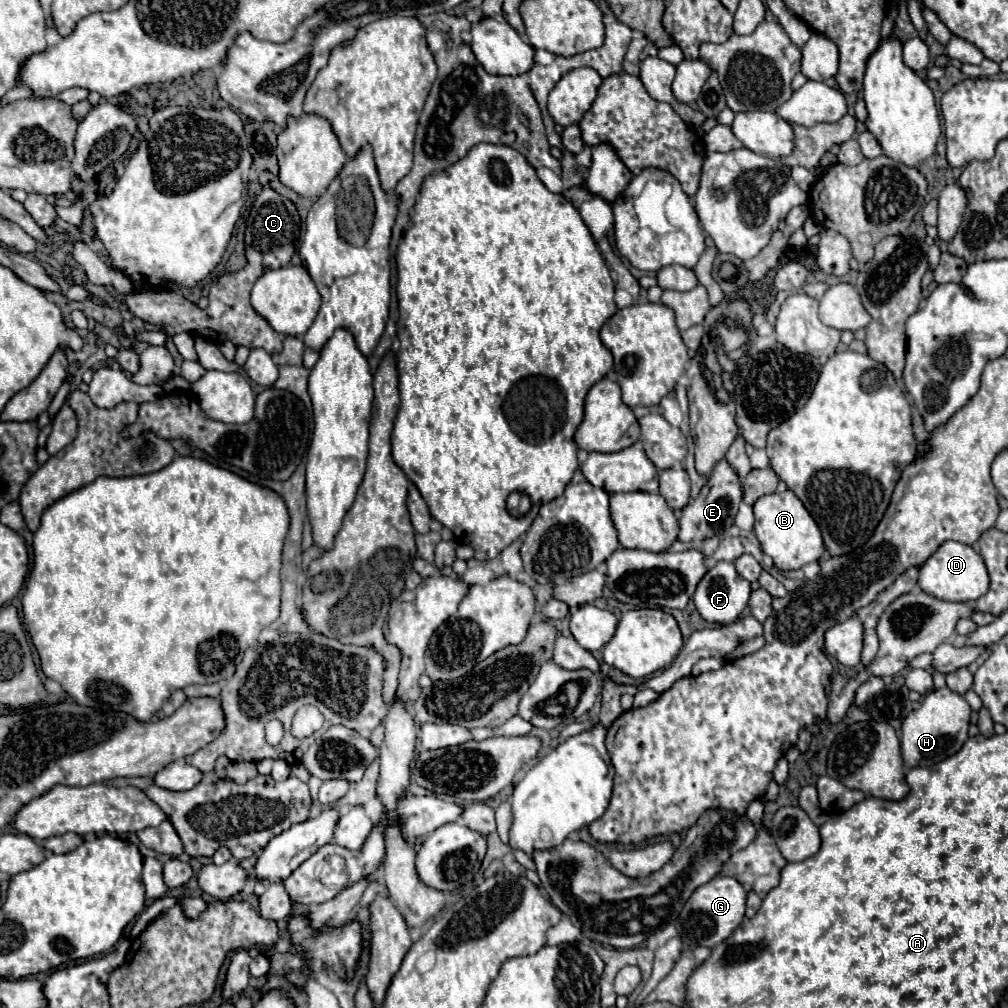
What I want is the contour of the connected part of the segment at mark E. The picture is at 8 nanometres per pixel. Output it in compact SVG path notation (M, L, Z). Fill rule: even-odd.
M722 459L714 467L714 471L708 477L706 485L702 487L700 495L682 509L678 539L684 543L694 543L694 541L702 541L706 537L720 535L726 529L730 529L730 525L734 523L734 517L738 513L738 505L742 501L742 495L744 495L744 491L742 491L742 483L740 483L738 473L734 471L734 467L726 459Z

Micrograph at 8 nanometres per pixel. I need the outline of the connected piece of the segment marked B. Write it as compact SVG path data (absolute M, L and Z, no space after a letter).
M788 489L784 493L764 495L754 503L754 517L756 517L756 537L762 545L762 551L772 557L774 565L782 571L800 569L806 563L818 561L824 555L824 541L820 537L820 529L812 515L804 509L802 501Z

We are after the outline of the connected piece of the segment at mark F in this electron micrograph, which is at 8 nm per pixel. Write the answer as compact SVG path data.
M718 561L702 577L692 597L700 615L710 623L732 623L746 609L750 583L736 571L734 563Z

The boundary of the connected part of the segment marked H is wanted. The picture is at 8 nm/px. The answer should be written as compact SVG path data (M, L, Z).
M944 687L930 691L922 701L920 707L910 711L902 721L900 745L902 745L902 759L908 769L912 767L932 767L946 757L960 751L964 741L968 739L968 725L970 725L970 705L964 701L962 695Z

